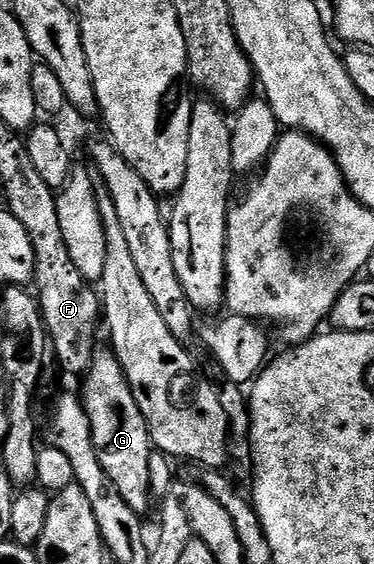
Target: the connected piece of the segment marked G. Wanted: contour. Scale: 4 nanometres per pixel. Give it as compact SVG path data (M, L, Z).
M111 350L93 352L92 365L83 380L82 399L90 418L92 441L98 454L98 462L102 462L102 470L106 470L110 482L114 482L118 489L118 494L122 494L126 506L130 506L130 510L135 512L147 513L147 508L154 503L150 490L150 454L154 449L146 418L142 418L138 402L134 402L134 394L126 382L118 358Z

